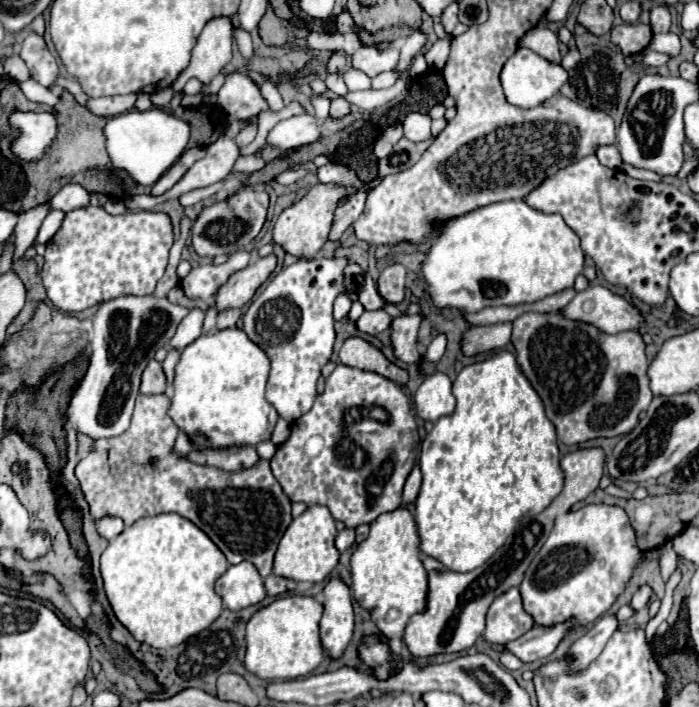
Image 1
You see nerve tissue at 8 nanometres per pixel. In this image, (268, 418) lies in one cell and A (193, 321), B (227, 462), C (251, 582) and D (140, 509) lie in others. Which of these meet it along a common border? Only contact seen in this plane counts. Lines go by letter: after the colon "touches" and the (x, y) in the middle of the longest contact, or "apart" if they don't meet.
A: touches (191, 342)
B: touches (223, 450)
C: apart
D: touches (170, 416)

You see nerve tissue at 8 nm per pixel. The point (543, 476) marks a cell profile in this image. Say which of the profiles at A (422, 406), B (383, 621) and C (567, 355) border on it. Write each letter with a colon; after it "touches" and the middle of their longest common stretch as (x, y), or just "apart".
A: touches (454, 406)
B: touches (417, 531)
C: touches (539, 396)

